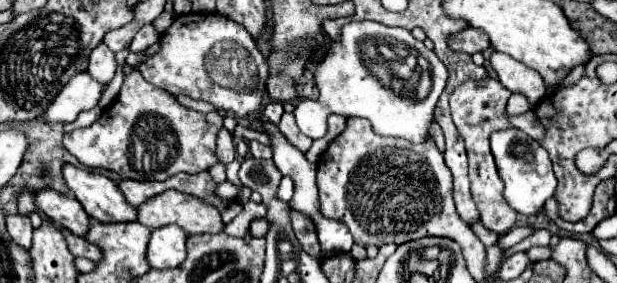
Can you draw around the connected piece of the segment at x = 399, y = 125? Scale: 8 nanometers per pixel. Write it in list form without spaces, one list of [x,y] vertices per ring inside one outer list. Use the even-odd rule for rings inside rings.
[[[351,21],[343,27],[341,41],[331,43],[329,53],[323,57],[321,65],[315,69],[315,83],[319,87],[319,99],[317,101],[299,101],[295,107],[295,119],[297,119],[301,133],[311,137],[312,140],[321,139],[327,132],[327,117],[331,113],[339,113],[343,117],[363,117],[363,119],[371,121],[373,131],[377,135],[401,137],[411,143],[425,143],[427,139],[431,139],[429,127],[431,127],[431,123],[435,123],[433,113],[435,113],[437,99],[445,87],[445,81],[447,81],[445,65],[437,59],[437,55],[433,51],[429,51],[421,41],[417,41],[411,35],[411,31],[401,29],[401,27],[387,27],[387,25],[381,25],[375,21]],[[377,37],[383,37],[385,41],[395,39],[399,43],[405,43],[411,49],[419,51],[429,61],[433,87],[431,87],[431,93],[423,101],[413,101],[413,99],[395,95],[393,89],[381,85],[379,79],[369,75],[369,69],[365,67],[365,63],[361,59],[361,45],[365,41],[377,39]]]

